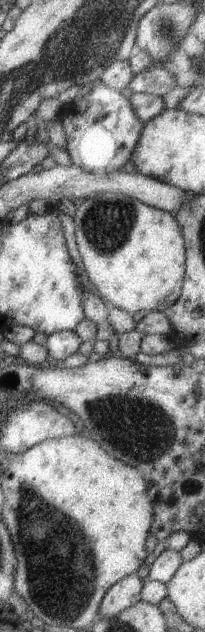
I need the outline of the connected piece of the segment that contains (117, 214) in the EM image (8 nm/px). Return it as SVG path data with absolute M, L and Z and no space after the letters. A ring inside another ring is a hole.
M105 192L76 203L73 223L75 243L83 268L101 299L129 315L135 312L163 311L176 302L182 290L185 264L184 241L173 215L129 196Z

